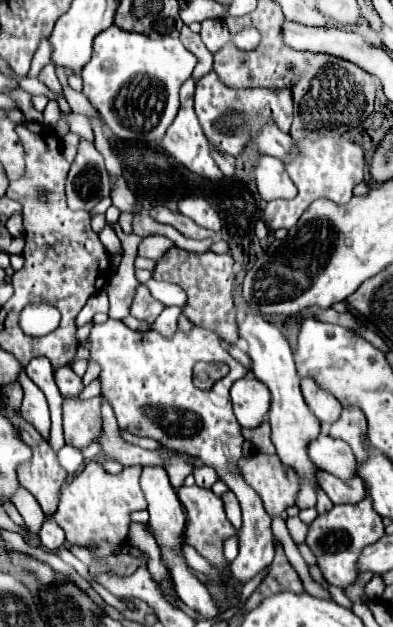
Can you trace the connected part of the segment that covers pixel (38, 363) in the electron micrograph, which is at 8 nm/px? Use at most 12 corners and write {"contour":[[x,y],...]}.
{"contour":[[46,357],[26,365],[28,377],[42,389],[52,413],[50,445],[64,447],[62,395]]}

